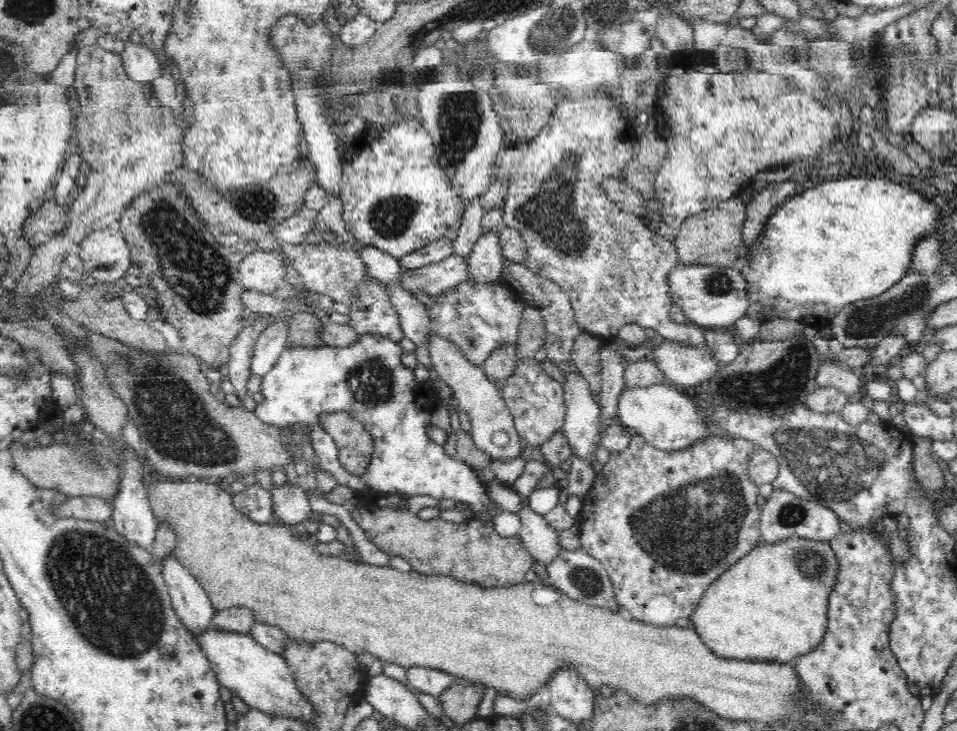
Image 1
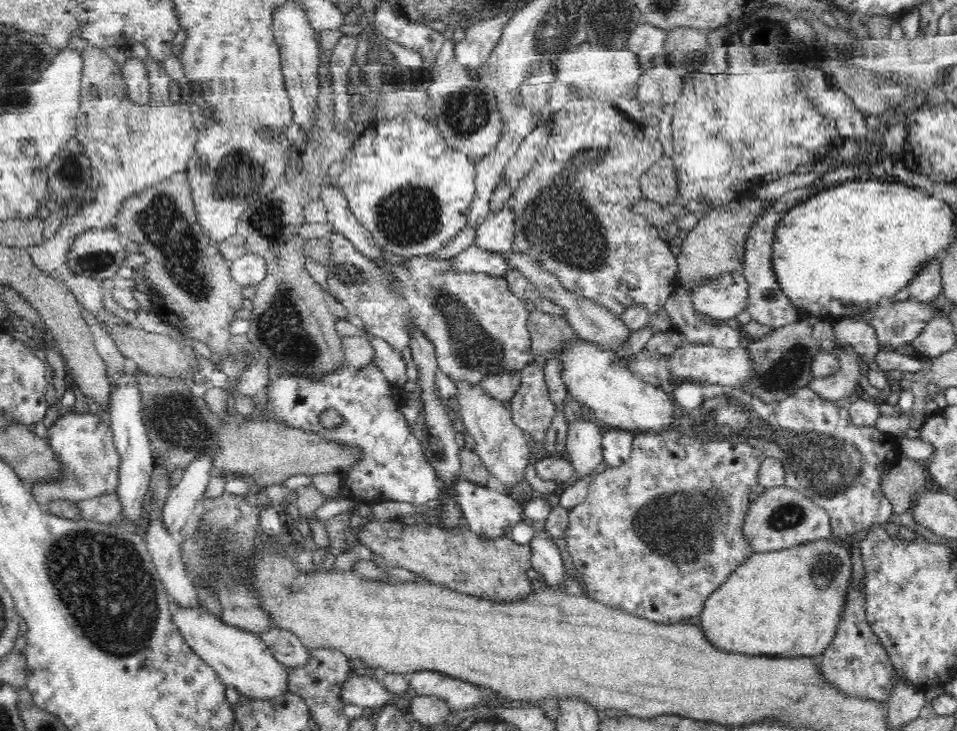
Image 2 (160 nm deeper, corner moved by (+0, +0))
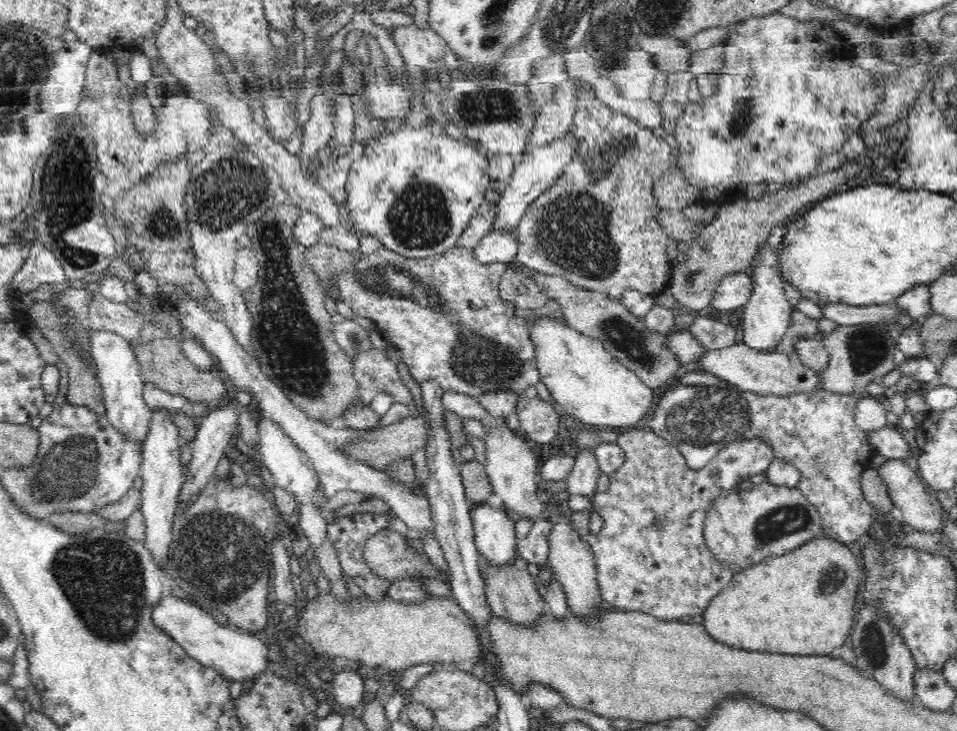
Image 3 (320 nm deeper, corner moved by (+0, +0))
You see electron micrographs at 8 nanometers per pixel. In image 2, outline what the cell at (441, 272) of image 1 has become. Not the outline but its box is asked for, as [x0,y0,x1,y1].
[453,245,510,277]

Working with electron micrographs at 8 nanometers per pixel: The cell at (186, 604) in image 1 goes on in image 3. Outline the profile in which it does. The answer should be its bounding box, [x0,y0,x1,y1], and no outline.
[139,407,185,562]

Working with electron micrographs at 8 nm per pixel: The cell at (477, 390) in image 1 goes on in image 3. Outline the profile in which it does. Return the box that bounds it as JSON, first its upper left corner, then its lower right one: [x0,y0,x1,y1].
[485,429,544,522]

